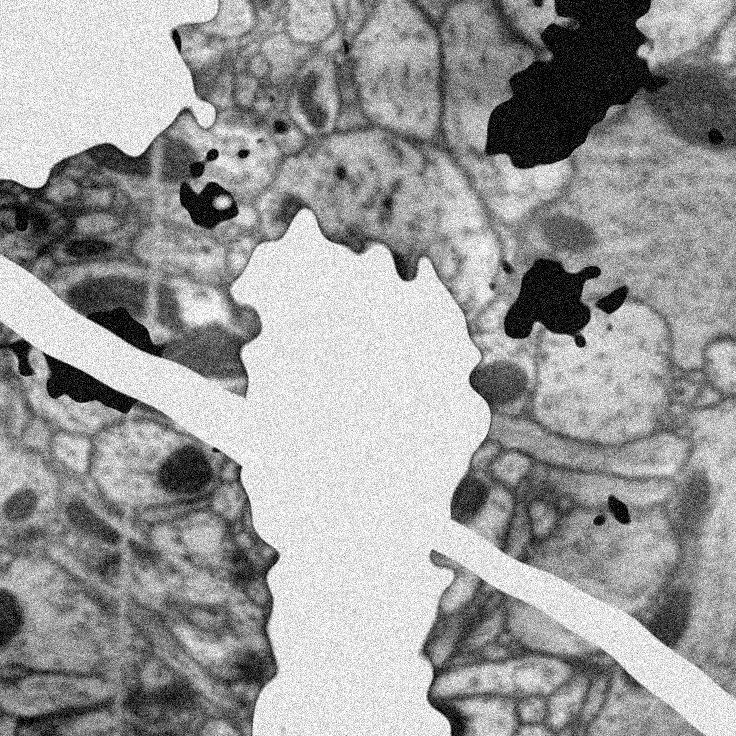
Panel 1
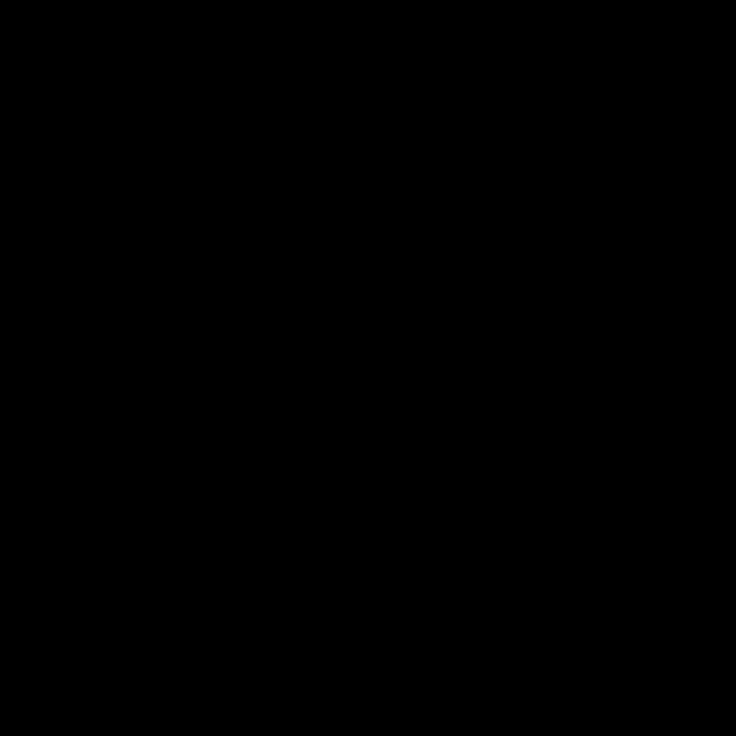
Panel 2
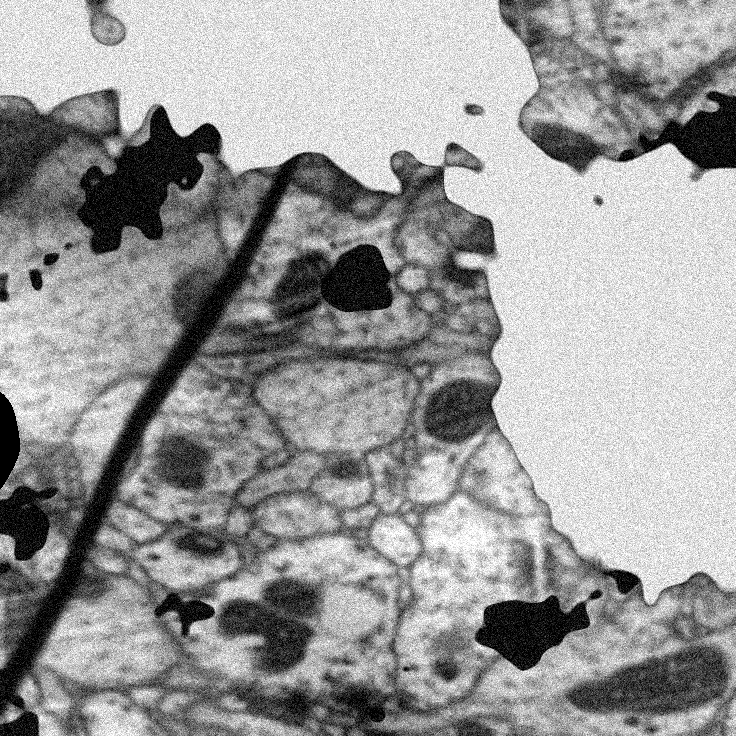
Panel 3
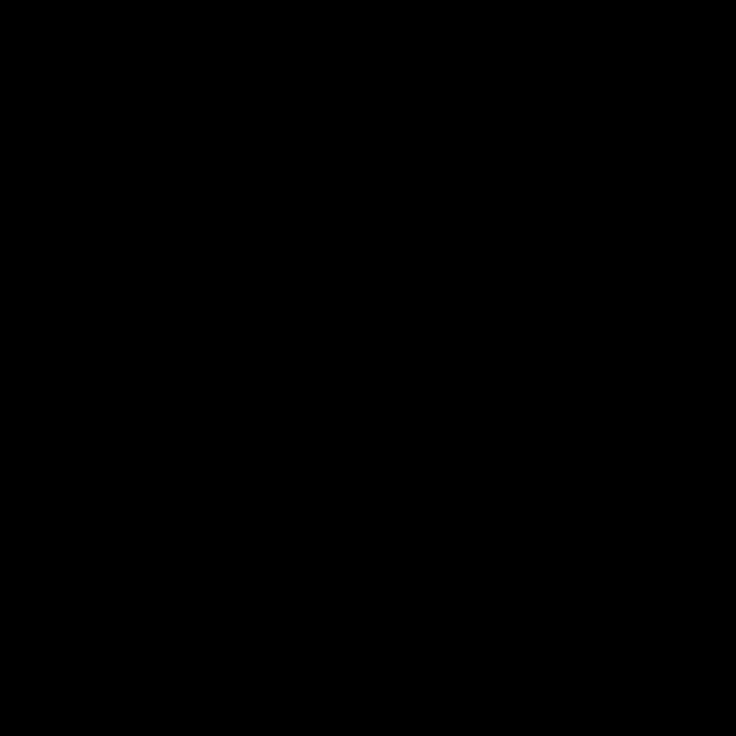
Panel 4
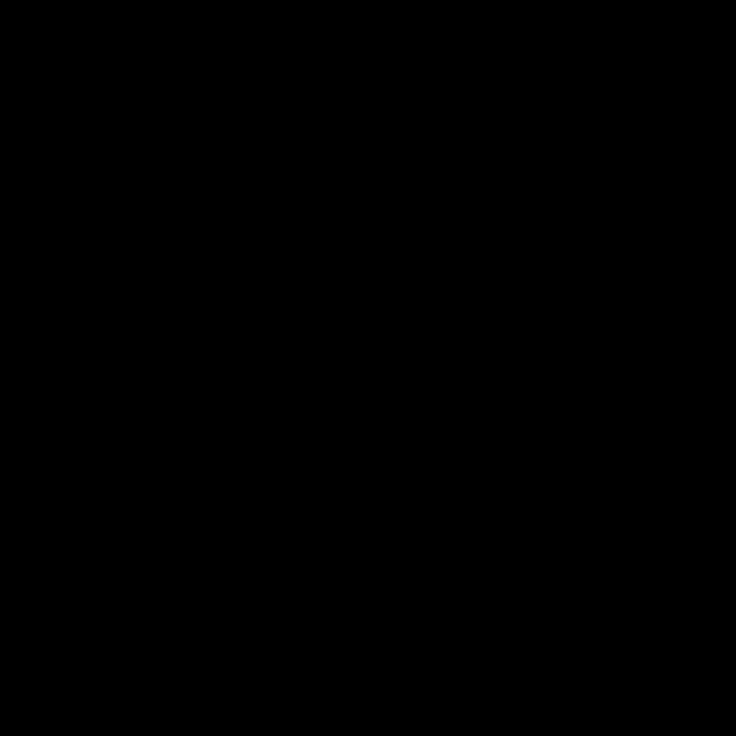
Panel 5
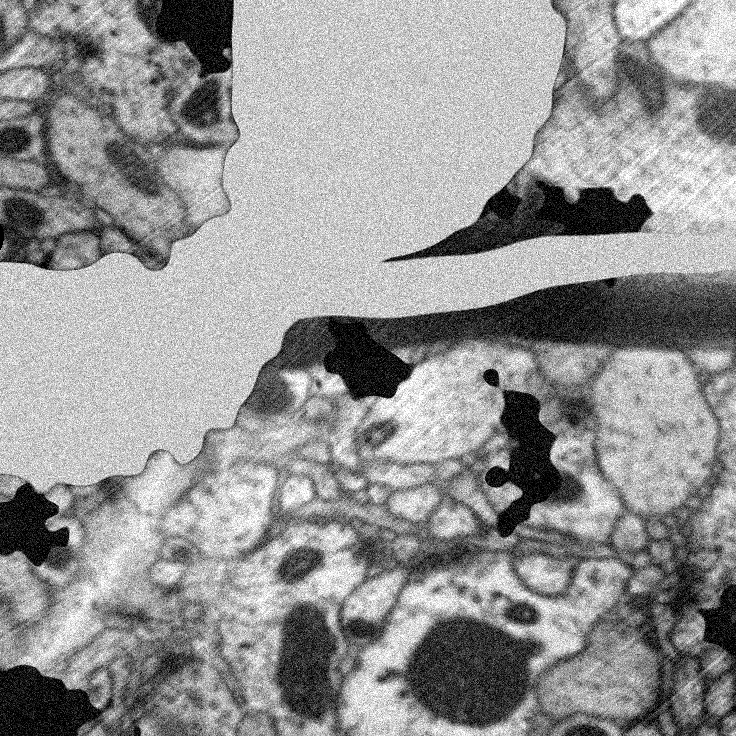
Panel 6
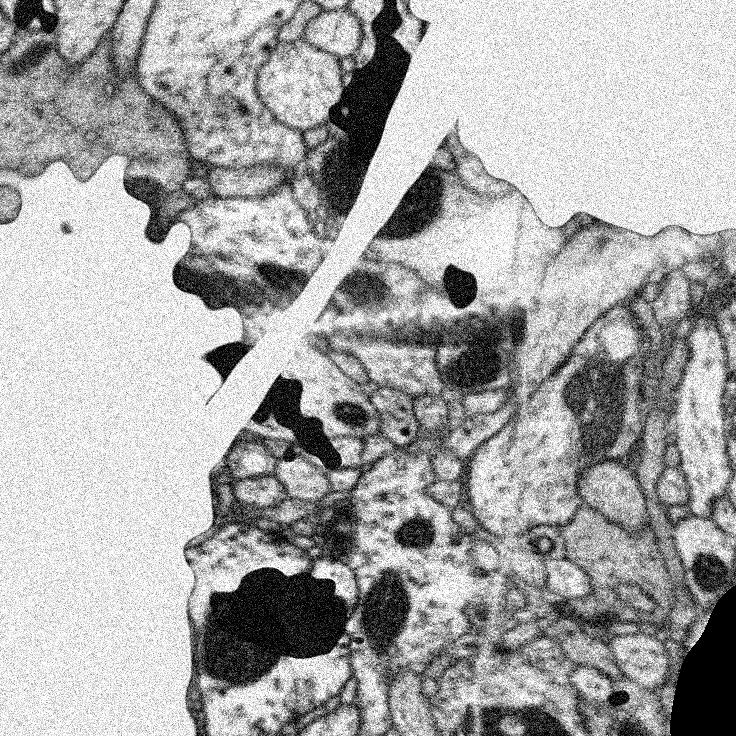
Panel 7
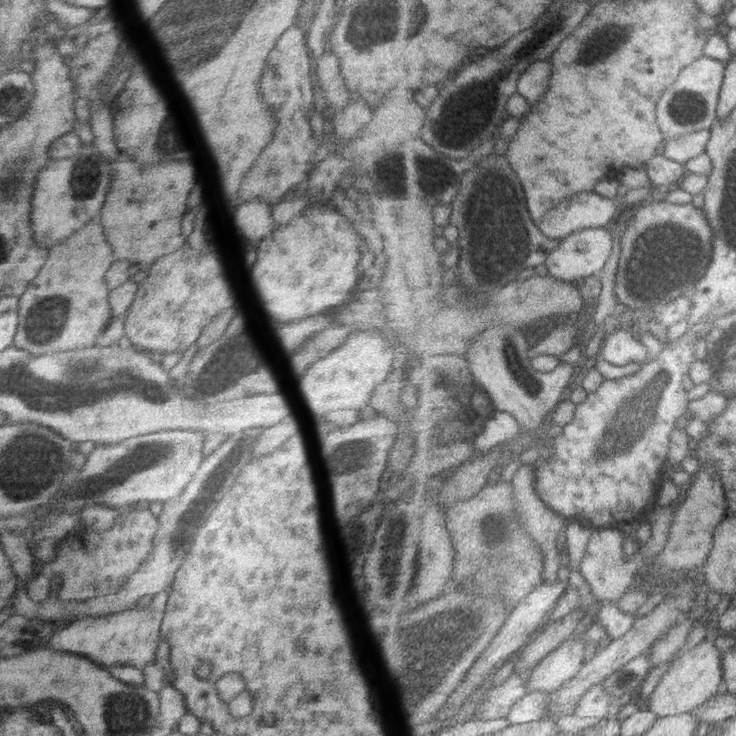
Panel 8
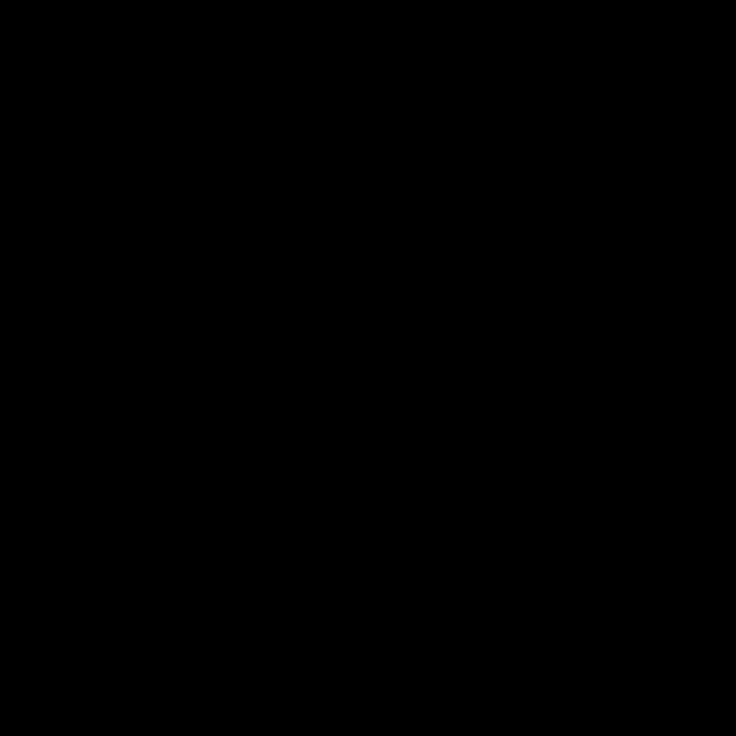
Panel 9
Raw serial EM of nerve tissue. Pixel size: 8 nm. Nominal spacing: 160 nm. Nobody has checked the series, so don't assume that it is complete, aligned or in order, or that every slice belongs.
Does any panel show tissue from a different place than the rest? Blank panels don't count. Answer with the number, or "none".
8

